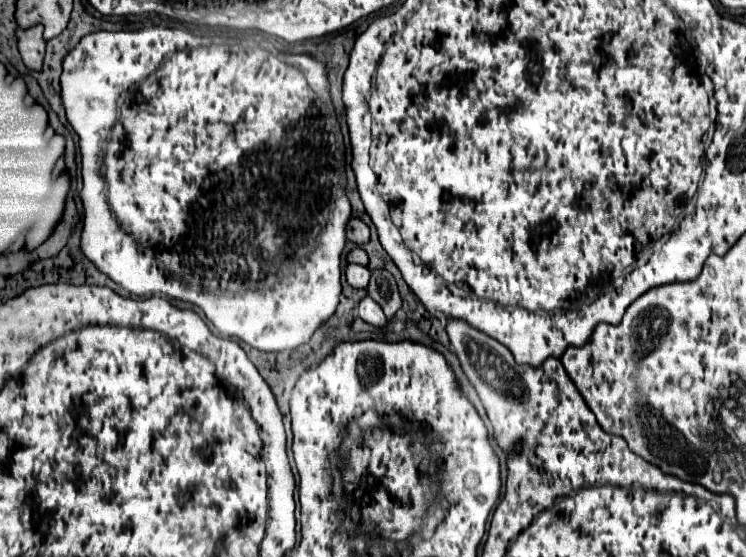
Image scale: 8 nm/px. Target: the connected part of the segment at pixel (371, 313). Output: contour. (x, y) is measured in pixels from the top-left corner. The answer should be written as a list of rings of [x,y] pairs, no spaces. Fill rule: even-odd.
[[[366,296],[362,302],[360,302],[360,318],[364,320],[364,322],[368,322],[368,324],[372,324],[372,326],[386,326],[386,316],[384,316],[384,312],[382,312],[382,308],[370,298],[370,296]]]

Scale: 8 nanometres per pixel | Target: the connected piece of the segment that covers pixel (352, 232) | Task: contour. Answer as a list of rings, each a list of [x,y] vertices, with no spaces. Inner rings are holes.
[[[352,218],[348,224],[348,240],[356,244],[366,244],[370,240],[370,228],[362,220]]]

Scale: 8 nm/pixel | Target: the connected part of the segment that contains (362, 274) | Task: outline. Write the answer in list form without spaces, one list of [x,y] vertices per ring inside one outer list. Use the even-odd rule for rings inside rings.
[[[348,264],[346,268],[346,280],[350,282],[350,286],[354,288],[366,288],[368,282],[370,282],[370,268],[366,266],[360,266],[360,264]]]

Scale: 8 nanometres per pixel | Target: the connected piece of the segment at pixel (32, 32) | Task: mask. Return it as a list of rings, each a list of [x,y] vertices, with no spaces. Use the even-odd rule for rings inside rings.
[[[32,26],[28,30],[16,30],[18,36],[18,50],[22,54],[22,60],[26,68],[30,70],[42,70],[44,60],[44,38],[42,38],[42,26]]]

